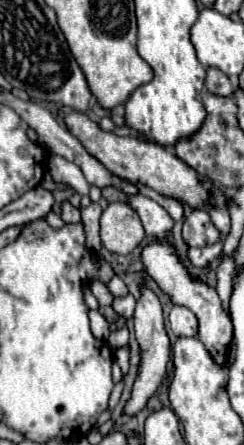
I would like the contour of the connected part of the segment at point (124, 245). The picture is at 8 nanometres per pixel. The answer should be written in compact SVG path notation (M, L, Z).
M112 202L104 208L100 218L100 238L106 250L114 254L130 254L144 236L140 218L128 204Z

